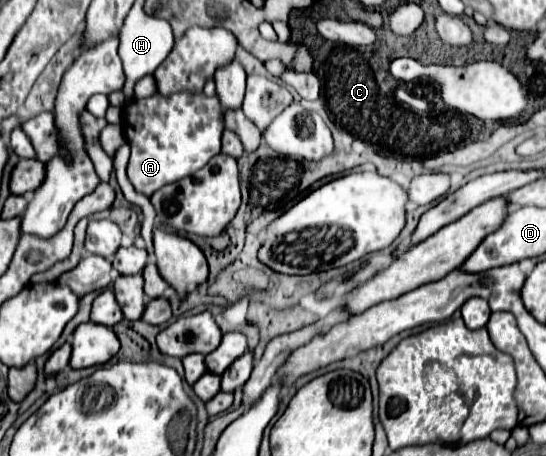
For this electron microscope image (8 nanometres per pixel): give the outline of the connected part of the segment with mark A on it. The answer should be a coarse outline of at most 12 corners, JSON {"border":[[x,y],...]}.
{"border":[[178,92],[122,114],[128,180],[152,196],[220,152],[218,98]]}

